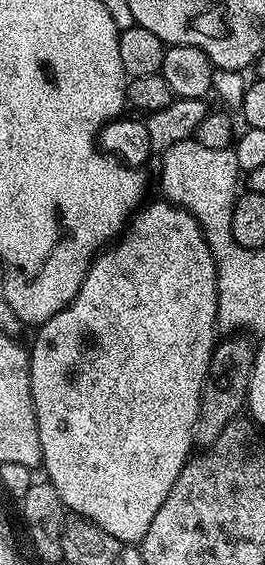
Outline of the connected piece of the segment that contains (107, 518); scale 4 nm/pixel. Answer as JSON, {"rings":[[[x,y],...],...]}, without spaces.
{"rings":[[[157,198],[154,204],[148,204],[138,208],[121,235],[97,253],[75,298],[66,308],[59,310],[59,314],[55,314],[47,323],[36,329],[37,337],[33,340],[33,348],[28,349],[29,385],[39,426],[41,462],[43,472],[49,475],[46,476],[48,483],[53,485],[70,513],[87,517],[103,530],[107,530],[111,538],[119,538],[134,546],[140,545],[159,506],[167,502],[167,494],[171,494],[175,478],[179,478],[183,466],[191,459],[191,453],[195,448],[193,427],[199,414],[201,391],[207,378],[211,354],[219,340],[217,267],[201,224],[180,204],[170,204],[164,198]]]}

